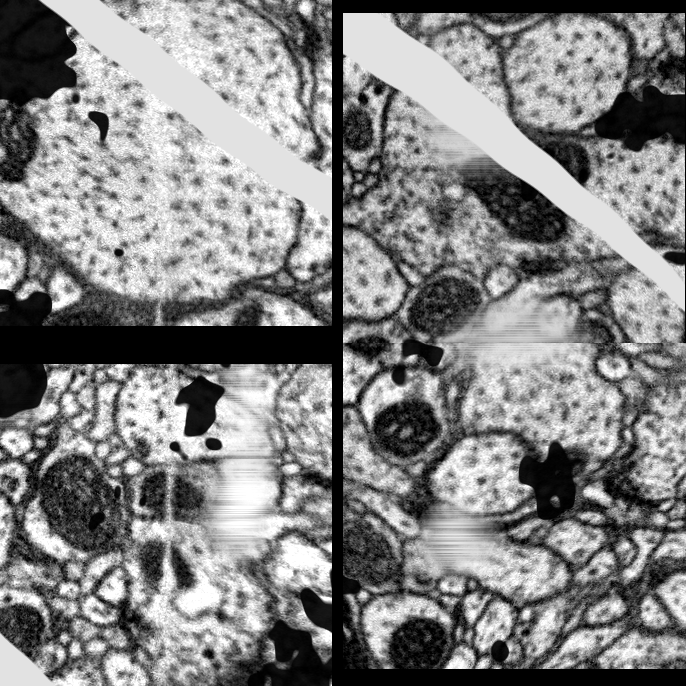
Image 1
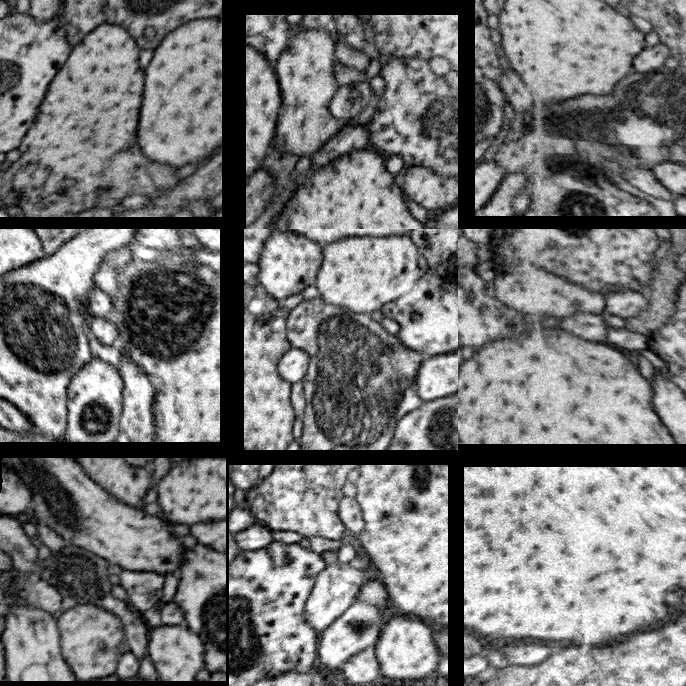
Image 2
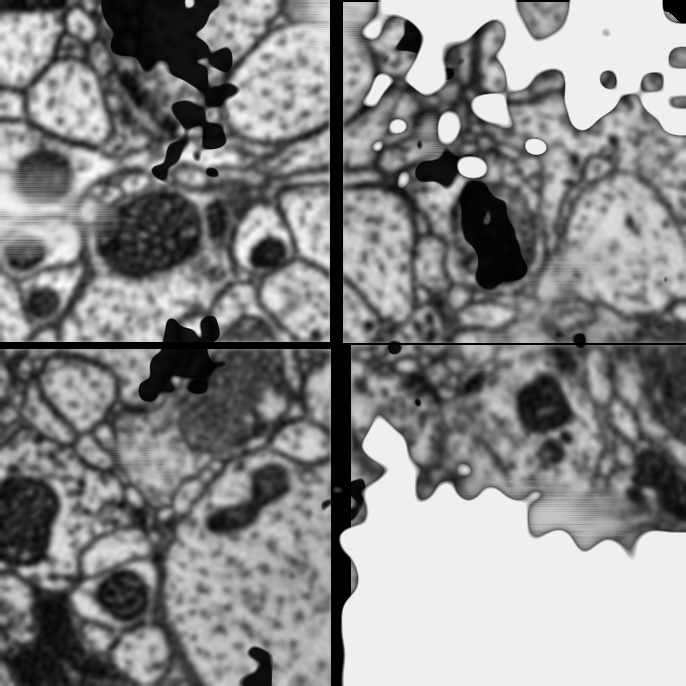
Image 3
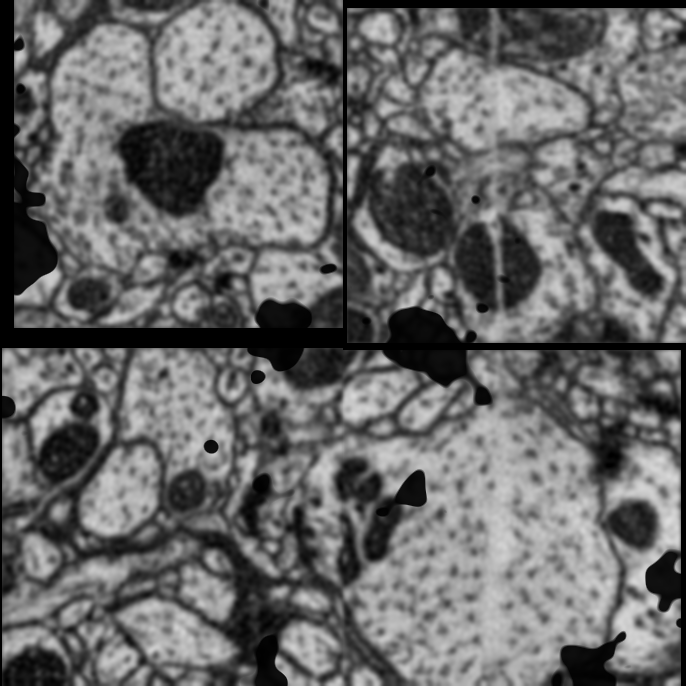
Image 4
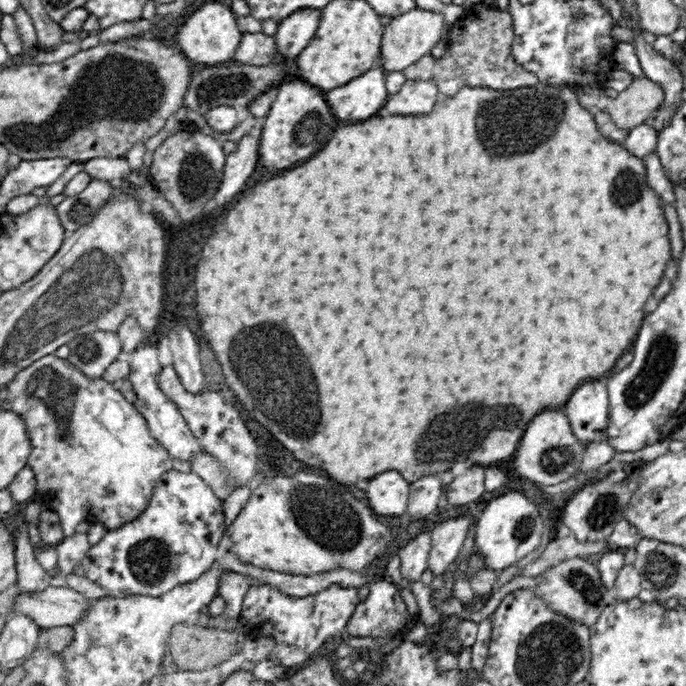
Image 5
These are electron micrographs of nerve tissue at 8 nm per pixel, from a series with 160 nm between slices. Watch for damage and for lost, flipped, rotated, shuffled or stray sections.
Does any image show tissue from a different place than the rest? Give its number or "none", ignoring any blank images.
5

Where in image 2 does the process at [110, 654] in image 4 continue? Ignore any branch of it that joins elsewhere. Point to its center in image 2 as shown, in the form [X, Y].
[177, 654]

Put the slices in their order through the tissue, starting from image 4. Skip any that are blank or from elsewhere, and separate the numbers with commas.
4, 1, 2, 3

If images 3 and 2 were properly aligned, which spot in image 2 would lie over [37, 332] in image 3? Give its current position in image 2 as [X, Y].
[152, 478]

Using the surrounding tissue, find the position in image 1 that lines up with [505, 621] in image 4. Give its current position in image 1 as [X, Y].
[183, 218]

